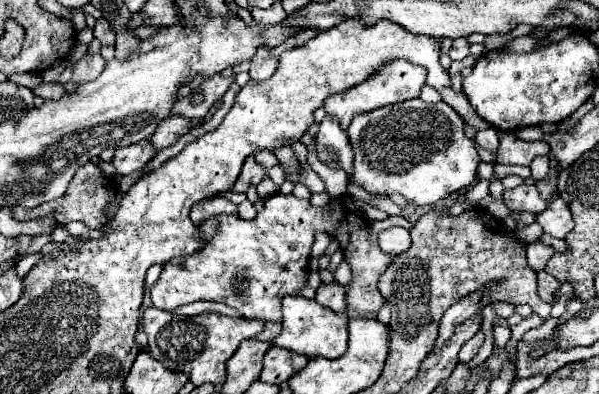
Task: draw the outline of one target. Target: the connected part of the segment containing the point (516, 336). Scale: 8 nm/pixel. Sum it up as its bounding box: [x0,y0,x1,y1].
[506,312,543,359]

